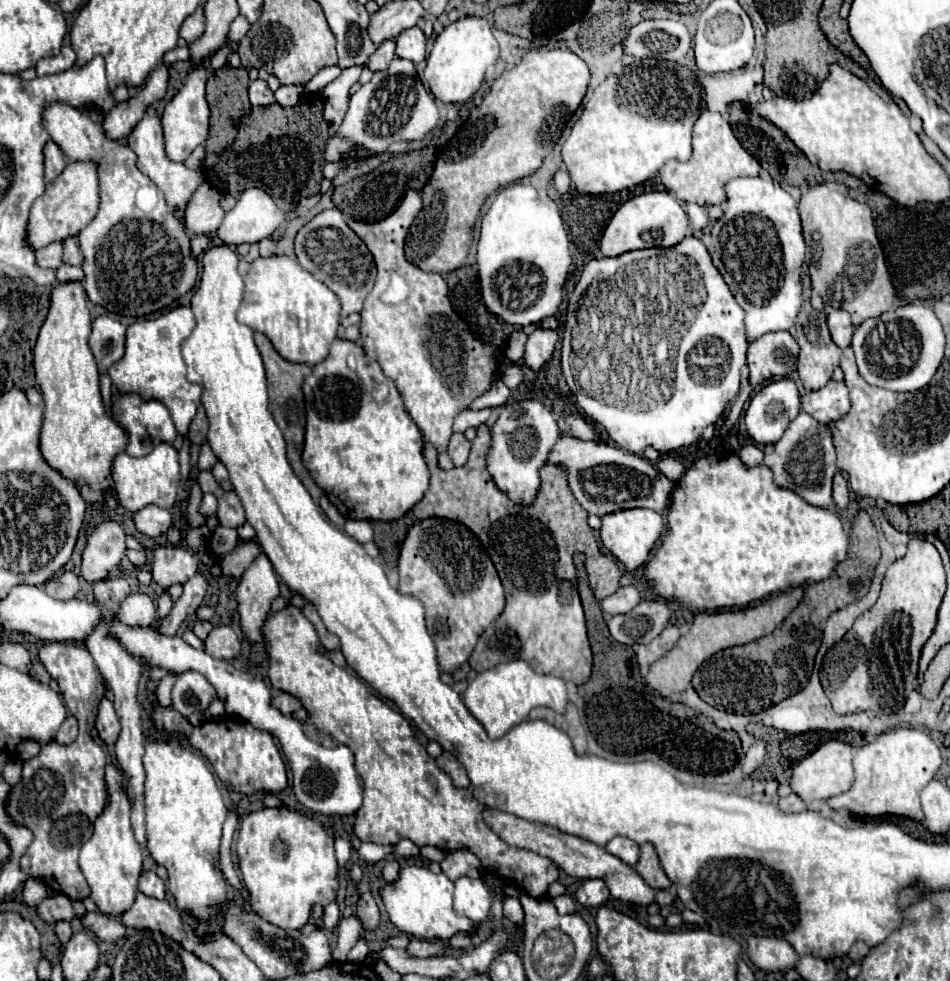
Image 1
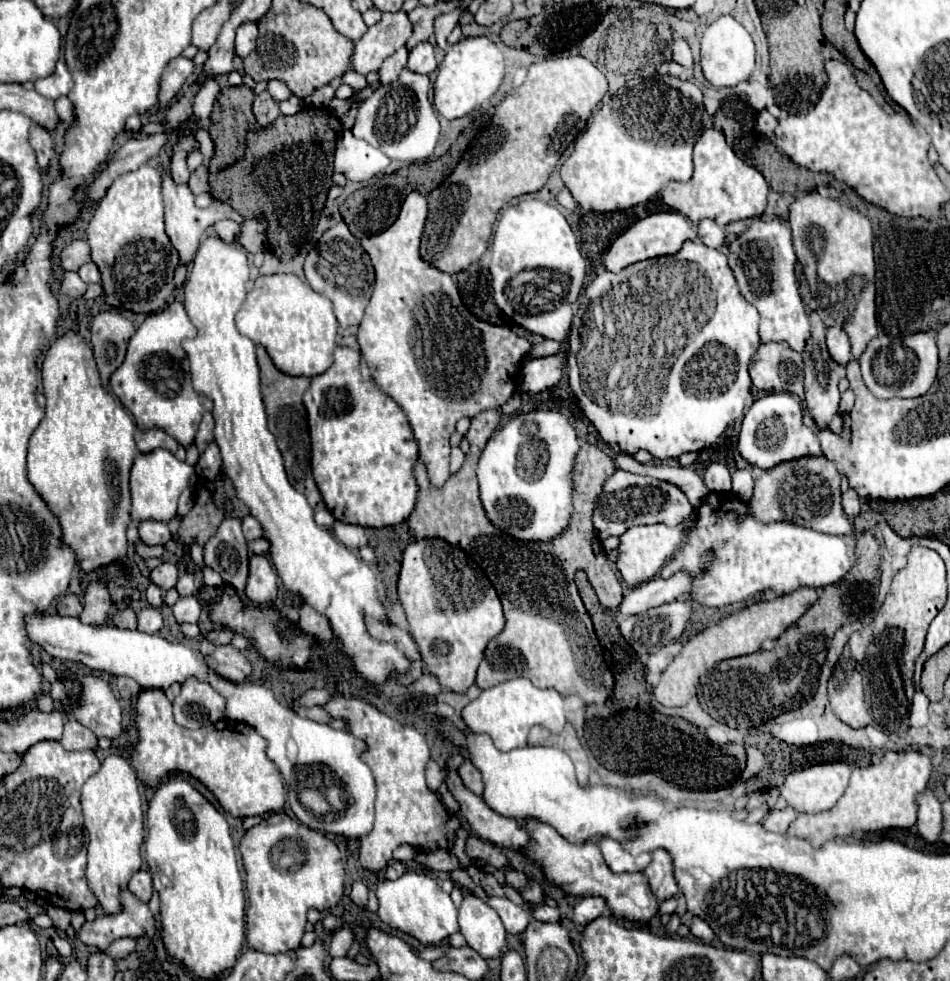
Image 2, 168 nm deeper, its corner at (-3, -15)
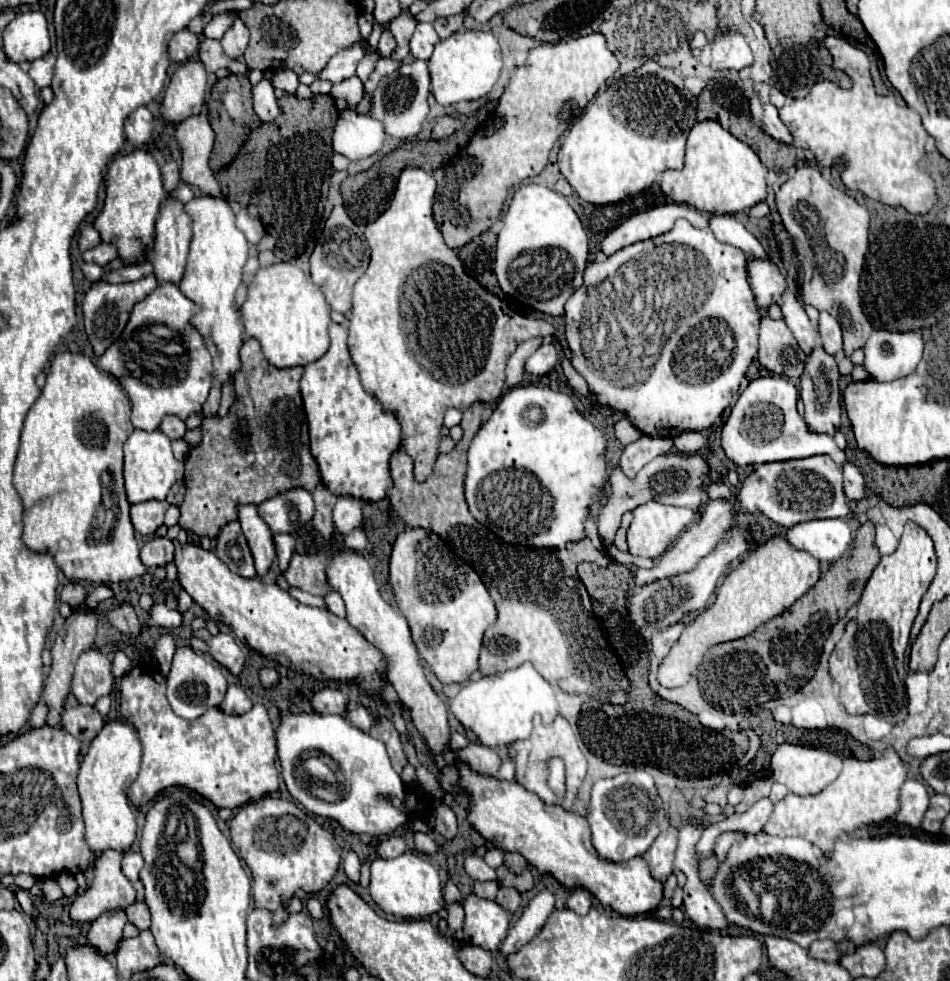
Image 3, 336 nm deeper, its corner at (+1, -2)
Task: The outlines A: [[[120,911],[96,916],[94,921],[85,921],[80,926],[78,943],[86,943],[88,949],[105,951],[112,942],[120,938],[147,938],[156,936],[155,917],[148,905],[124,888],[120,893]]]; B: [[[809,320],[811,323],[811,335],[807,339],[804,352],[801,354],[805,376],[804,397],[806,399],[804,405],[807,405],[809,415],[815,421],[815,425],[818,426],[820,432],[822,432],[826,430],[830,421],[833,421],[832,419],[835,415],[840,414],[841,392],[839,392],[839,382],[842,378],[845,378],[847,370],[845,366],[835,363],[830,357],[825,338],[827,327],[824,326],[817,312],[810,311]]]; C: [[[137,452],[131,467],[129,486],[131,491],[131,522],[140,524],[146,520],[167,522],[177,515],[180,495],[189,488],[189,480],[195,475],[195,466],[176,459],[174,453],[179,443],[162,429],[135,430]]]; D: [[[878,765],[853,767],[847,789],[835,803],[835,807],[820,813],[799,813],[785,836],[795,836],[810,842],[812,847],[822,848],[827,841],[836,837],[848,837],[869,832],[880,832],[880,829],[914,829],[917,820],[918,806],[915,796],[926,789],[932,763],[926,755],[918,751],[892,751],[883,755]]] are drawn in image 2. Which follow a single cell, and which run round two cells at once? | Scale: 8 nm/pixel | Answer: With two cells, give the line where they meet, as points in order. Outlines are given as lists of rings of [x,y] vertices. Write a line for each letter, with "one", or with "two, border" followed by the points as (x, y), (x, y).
A: one
B: one
C: two, border (139, 452), (148, 452), (161, 447), (167, 448), (173, 454)
D: one

